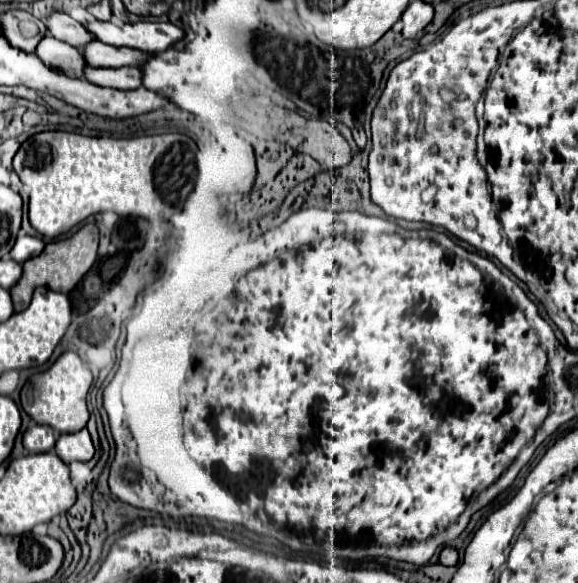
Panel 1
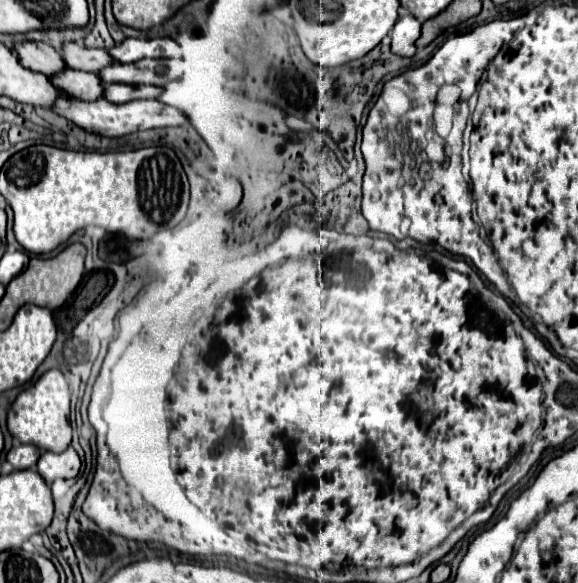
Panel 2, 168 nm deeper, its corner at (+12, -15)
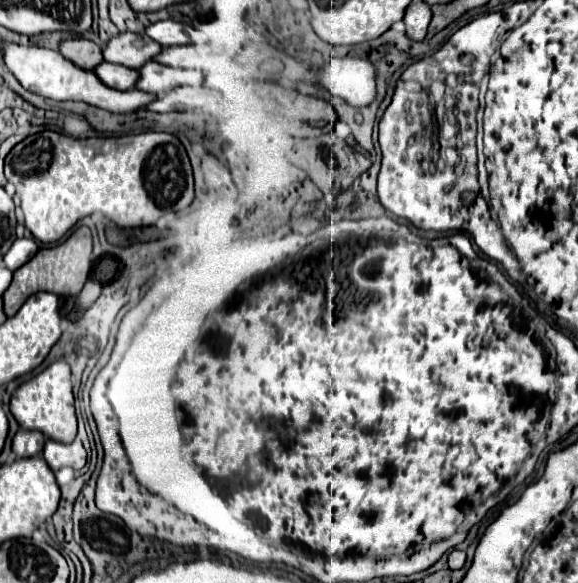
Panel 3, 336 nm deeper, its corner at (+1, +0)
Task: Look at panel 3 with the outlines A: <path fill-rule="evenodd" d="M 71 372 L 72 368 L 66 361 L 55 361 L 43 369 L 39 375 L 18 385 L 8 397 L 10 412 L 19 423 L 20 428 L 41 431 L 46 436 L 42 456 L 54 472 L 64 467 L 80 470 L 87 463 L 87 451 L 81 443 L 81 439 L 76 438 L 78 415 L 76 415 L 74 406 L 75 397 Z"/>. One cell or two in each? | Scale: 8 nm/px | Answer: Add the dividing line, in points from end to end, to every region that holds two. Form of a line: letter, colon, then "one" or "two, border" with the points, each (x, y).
A: two, border (76, 438), (70, 442), (60, 442), (51, 438), (47, 439)

